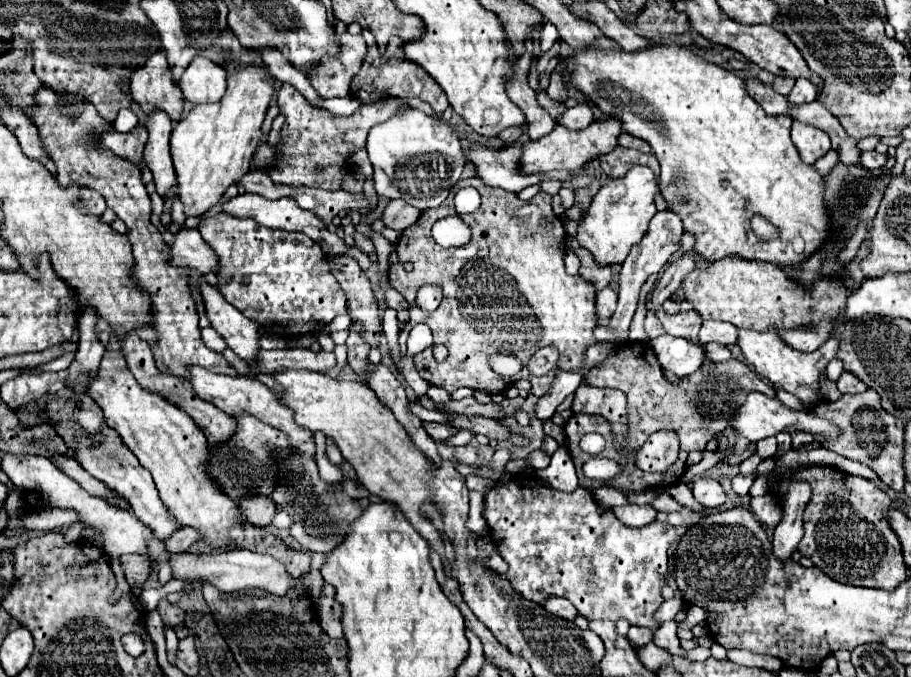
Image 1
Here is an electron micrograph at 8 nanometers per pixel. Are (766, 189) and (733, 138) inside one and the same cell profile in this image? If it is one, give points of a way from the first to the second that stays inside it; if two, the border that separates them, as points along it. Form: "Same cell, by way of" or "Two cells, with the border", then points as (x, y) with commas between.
Same cell, by way of (751, 164)

